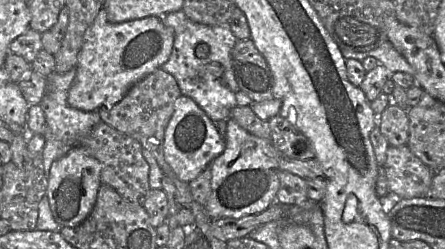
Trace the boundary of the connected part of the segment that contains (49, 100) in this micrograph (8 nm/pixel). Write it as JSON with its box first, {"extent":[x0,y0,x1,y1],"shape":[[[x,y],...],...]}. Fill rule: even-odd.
{"extent":[39,68,101,183],"shape":[[[74,68],[65,73],[53,72],[46,77],[47,89],[39,105],[44,112],[46,121],[43,135],[45,144],[42,150],[42,162],[47,177],[47,183],[52,163],[69,152],[72,149],[72,145],[80,136],[85,135],[101,121],[97,111],[85,112],[74,109],[68,105],[68,93],[75,77],[76,69]]]}

